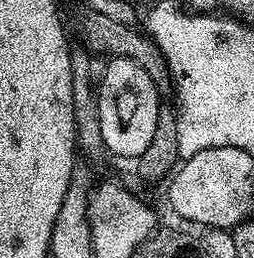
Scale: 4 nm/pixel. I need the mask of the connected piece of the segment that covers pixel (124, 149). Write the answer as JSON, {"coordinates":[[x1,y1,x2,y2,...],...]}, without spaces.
{"coordinates":[[113,57,106,62,95,92,104,150,113,155,122,155,129,161,136,161,155,134,155,121,163,105,162,100,157,100,157,86,135,61]]}

